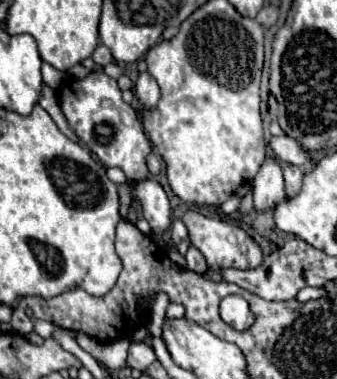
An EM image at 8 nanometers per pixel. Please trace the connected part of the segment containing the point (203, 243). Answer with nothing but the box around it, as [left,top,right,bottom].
[182,211,262,269]

